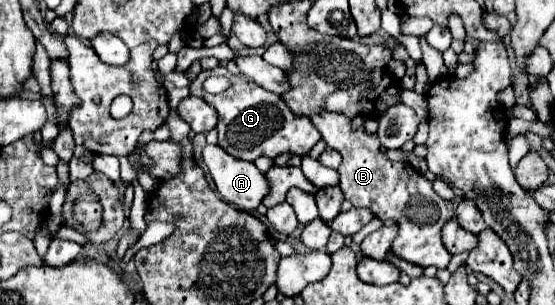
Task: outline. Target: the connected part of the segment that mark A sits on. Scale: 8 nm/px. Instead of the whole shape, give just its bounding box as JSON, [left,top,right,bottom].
[202,146,268,212]

